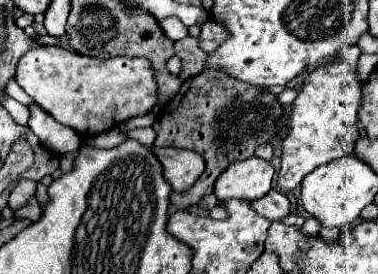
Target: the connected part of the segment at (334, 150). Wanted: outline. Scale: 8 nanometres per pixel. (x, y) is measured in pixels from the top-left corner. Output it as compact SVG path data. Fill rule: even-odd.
M332 62L312 70L300 86L290 110L290 124L282 138L278 188L294 190L314 168L342 158L354 150L358 132L358 110L362 106L362 82L348 62Z

